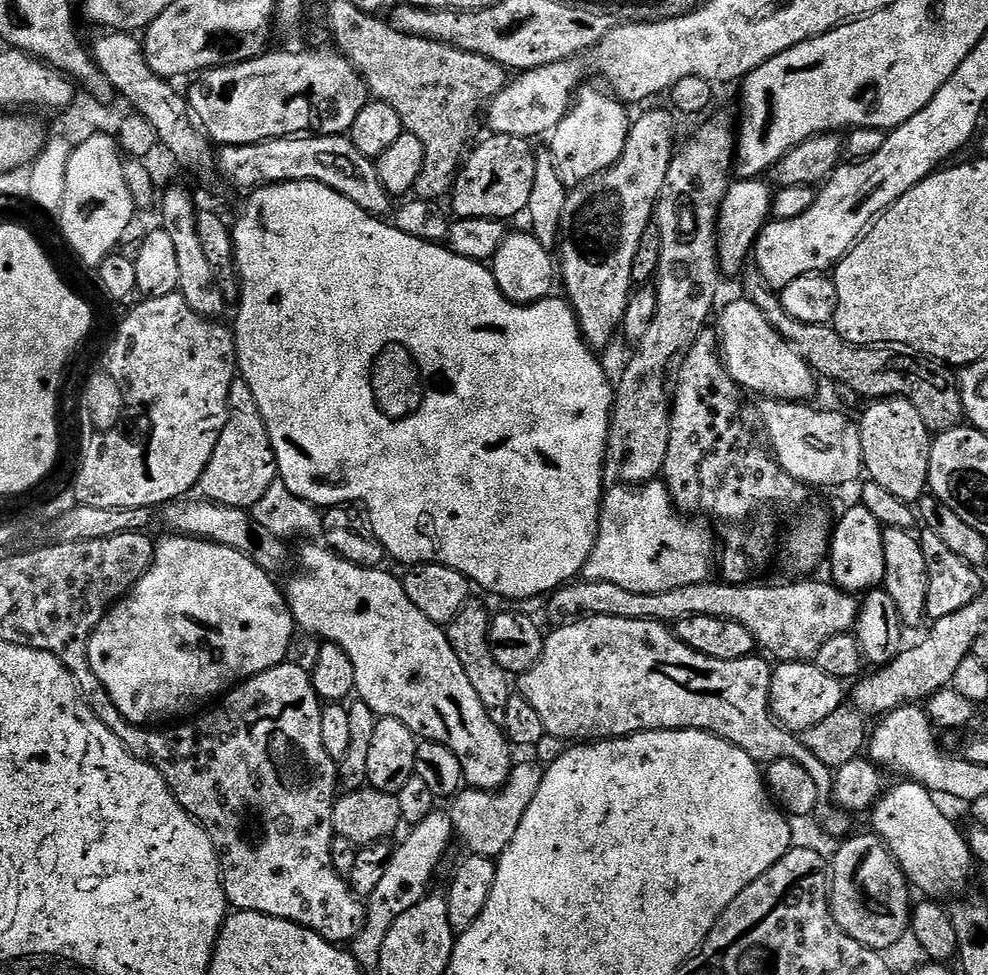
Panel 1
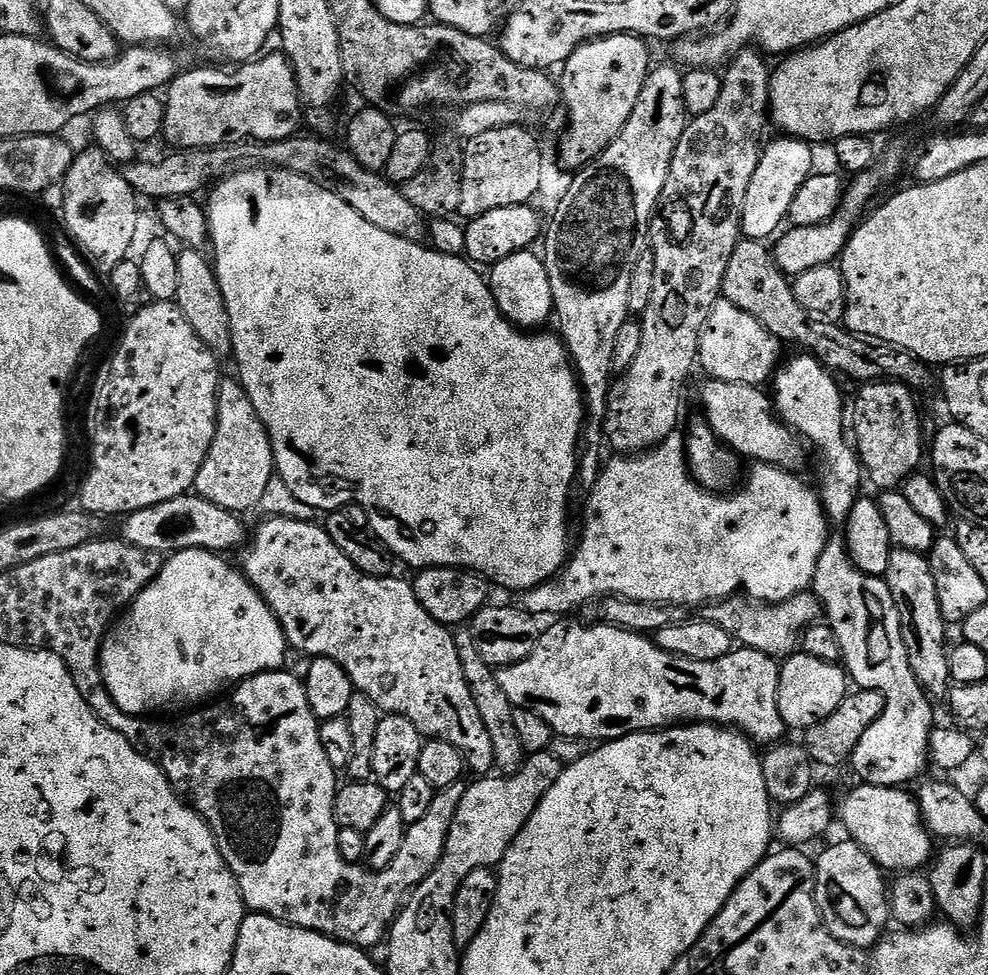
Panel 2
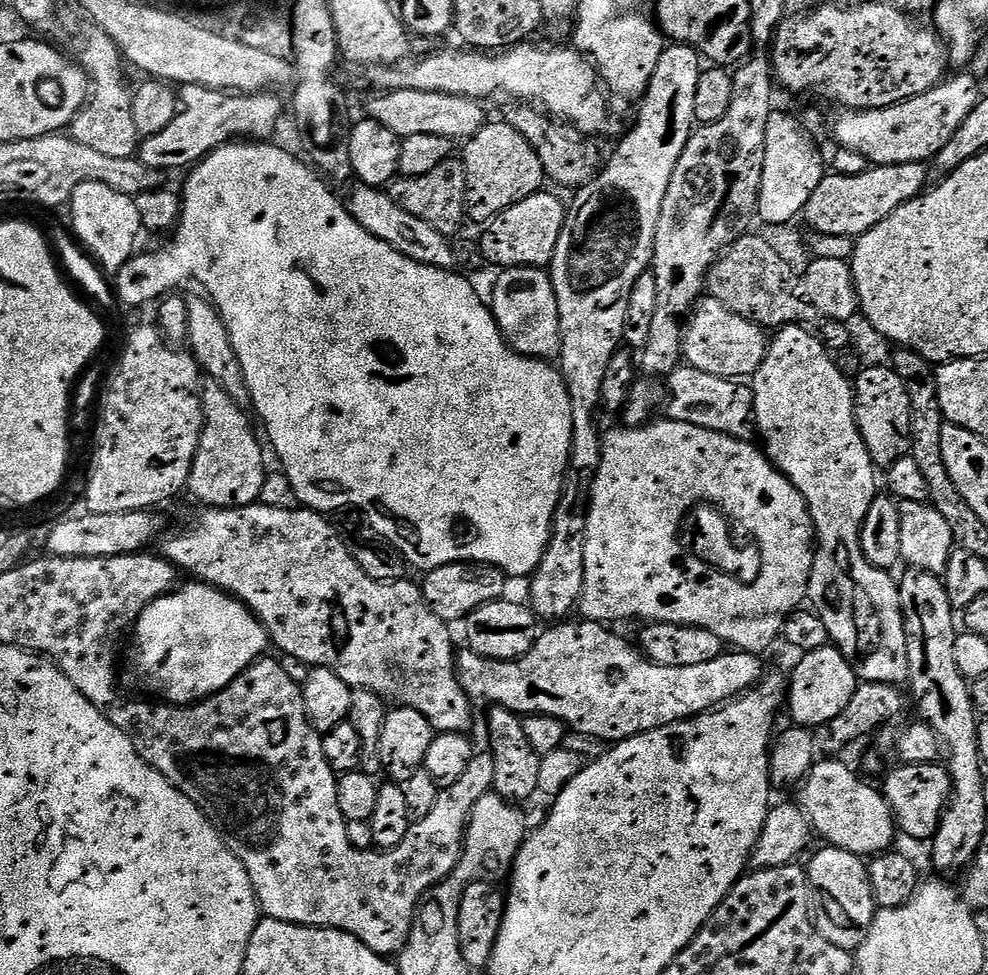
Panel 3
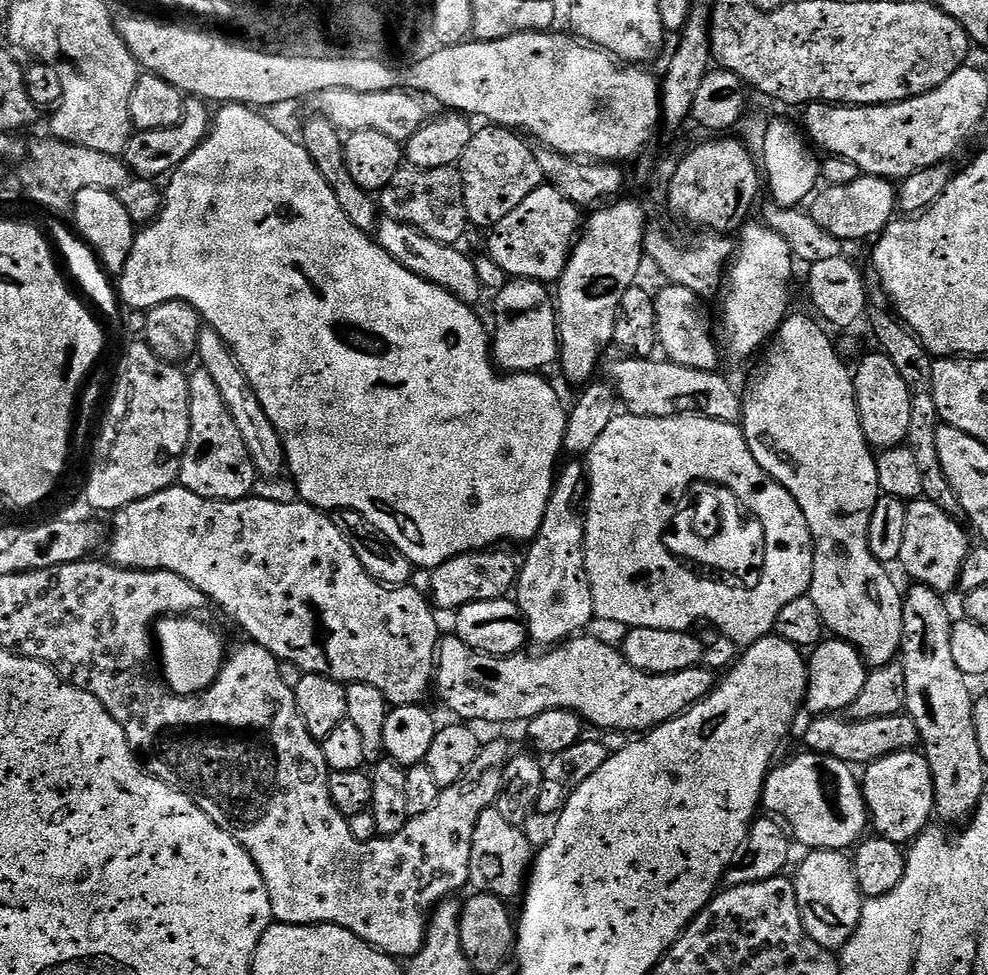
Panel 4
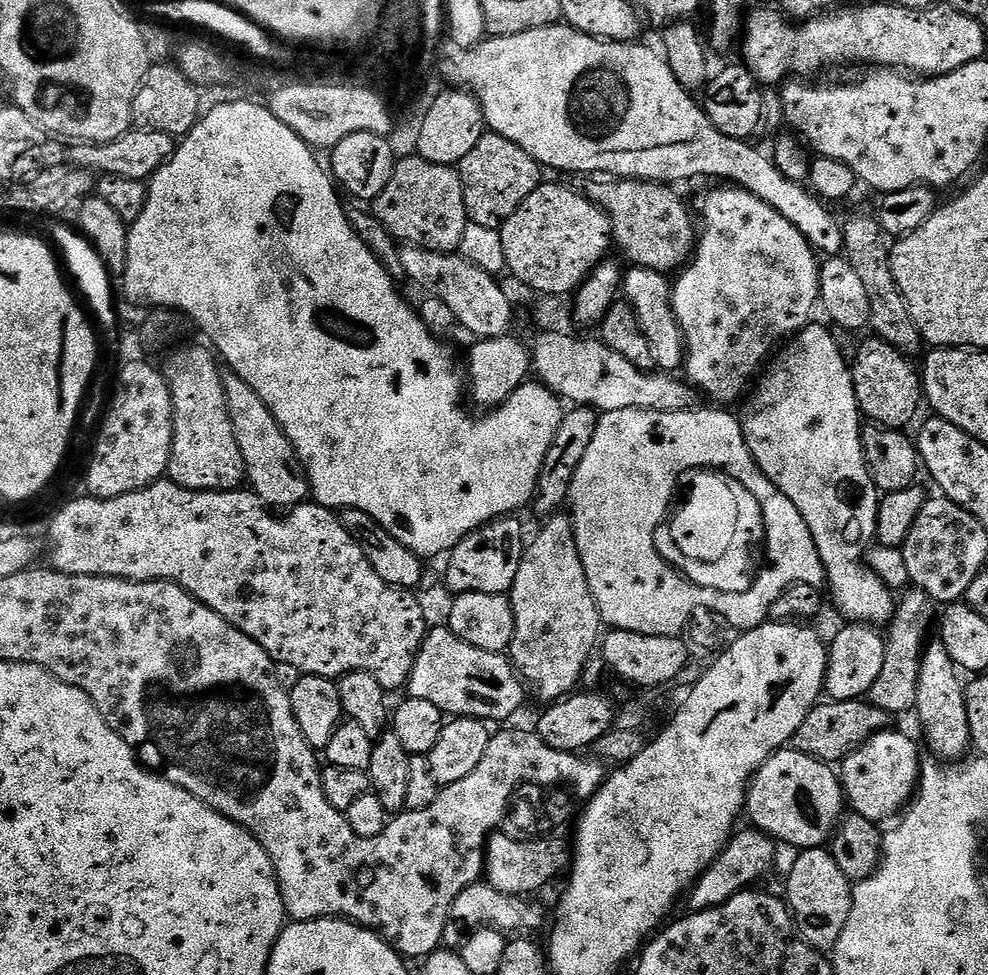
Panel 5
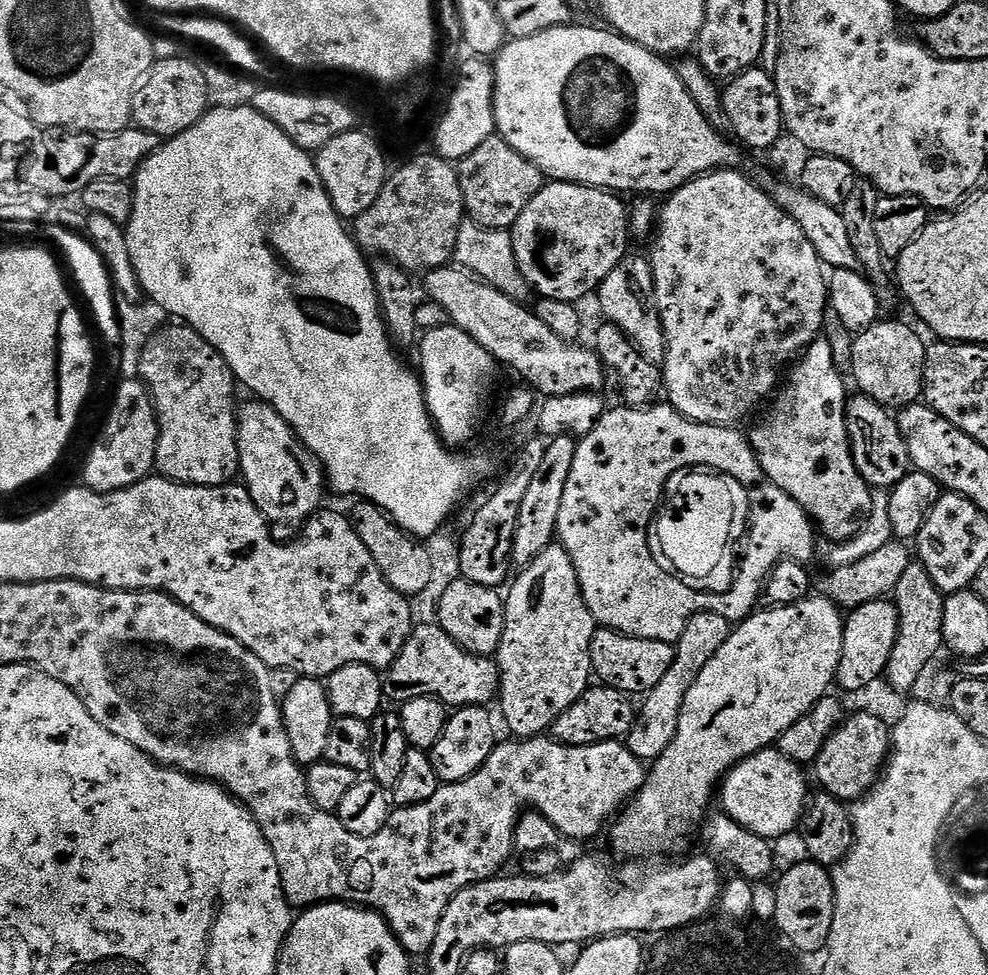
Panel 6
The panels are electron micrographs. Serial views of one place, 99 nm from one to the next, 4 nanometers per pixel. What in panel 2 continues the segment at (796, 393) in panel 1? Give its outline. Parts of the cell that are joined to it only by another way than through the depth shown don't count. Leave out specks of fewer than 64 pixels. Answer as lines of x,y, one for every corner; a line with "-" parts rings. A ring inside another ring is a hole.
722,298
714,306
700,335
698,364
708,371
707,375
713,380
742,382
746,386
759,388
775,377
782,363
780,351
780,341
770,334
770,330
766,330
766,326
762,326
762,322
758,322
758,318
750,318
746,310
738,310
738,306

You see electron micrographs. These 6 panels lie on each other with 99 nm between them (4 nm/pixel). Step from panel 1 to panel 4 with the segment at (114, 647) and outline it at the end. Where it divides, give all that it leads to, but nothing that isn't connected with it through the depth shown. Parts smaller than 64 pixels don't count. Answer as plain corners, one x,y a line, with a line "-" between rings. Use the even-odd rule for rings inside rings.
174,616
164,618
155,625
154,640
158,645
158,660
164,667
162,679
170,691
178,696
194,696
207,690
216,681
222,667
220,640
216,632
200,618

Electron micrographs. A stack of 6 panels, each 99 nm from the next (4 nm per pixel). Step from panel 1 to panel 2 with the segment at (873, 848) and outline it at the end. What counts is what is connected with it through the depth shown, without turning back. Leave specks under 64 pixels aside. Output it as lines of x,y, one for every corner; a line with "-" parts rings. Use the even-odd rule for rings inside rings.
854,842
848,844
836,844
821,854
820,860
815,861
816,866
816,901
820,907
820,913
824,919
824,925
838,938
847,944
853,944
855,948
871,949
880,943
885,935
884,927
890,924
890,888
884,879
885,873
866,854
866,850
859,848

